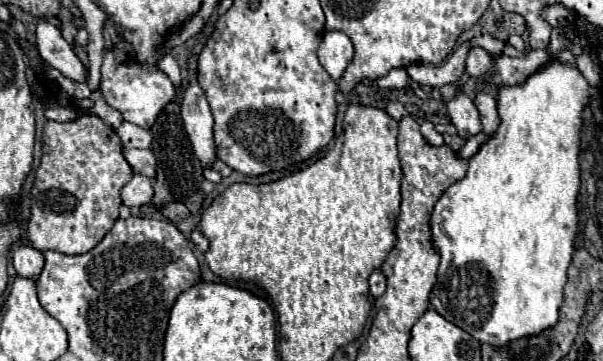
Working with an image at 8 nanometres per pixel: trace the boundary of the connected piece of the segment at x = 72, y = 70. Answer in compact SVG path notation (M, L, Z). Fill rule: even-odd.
M40 21L36 27L36 43L40 57L60 71L64 77L84 83L88 79L86 65L76 57L72 45L62 37L60 29L48 21Z

